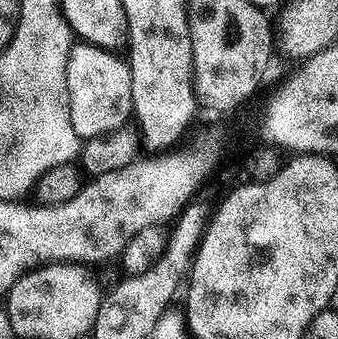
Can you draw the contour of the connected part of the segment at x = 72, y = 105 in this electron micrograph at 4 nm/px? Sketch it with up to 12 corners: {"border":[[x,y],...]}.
{"border":[[82,41],[67,62],[80,140],[132,118],[126,58]]}

